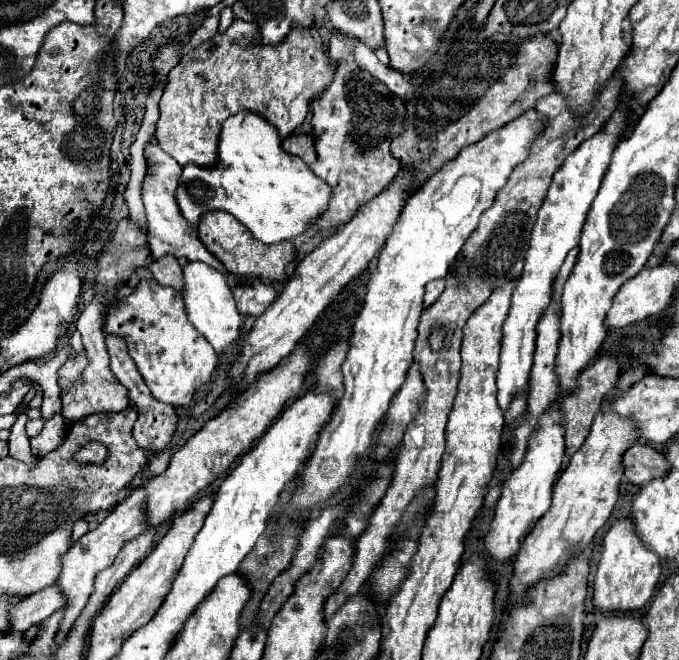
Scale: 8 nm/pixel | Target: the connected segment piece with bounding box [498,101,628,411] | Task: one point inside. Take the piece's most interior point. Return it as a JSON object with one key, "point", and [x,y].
{"point":[560,219]}

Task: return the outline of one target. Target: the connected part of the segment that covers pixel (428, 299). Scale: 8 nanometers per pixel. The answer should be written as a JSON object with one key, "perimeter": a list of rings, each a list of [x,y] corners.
{"perimeter":[[[430,281],[426,285],[426,295],[424,295],[424,305],[428,307],[438,299],[438,295],[444,291],[444,281]]]}

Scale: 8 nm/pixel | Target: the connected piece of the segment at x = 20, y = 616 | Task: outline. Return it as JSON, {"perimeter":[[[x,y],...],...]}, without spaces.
{"perimeter":[[[56,585],[46,587],[44,591],[36,595],[28,595],[28,599],[22,599],[16,603],[8,613],[8,629],[6,633],[24,633],[32,625],[38,625],[46,617],[50,617],[54,611],[64,607],[64,595],[60,595],[60,589]]]}

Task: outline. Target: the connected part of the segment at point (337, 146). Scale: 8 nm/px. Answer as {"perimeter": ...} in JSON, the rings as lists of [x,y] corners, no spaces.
{"perimeter":[[[332,33],[328,53],[338,61],[332,83],[312,103],[312,137],[318,159],[310,165],[314,175],[332,187],[328,209],[312,223],[312,229],[324,233],[348,223],[360,205],[376,197],[400,171],[400,161],[390,153],[390,139],[402,131],[404,103],[396,99],[384,83],[372,79],[354,59],[356,39],[344,33]]]}

